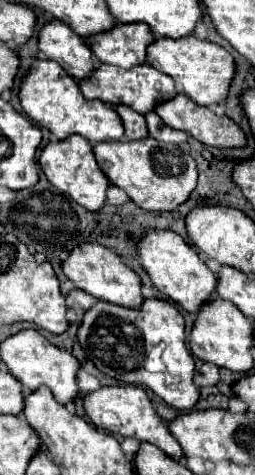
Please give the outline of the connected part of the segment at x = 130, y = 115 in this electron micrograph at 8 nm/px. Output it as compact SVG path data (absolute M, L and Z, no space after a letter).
M117 105L115 107L117 115L121 117L123 121L123 127L125 127L125 137L127 139L141 139L141 137L147 137L147 125L145 125L145 117L125 105Z

